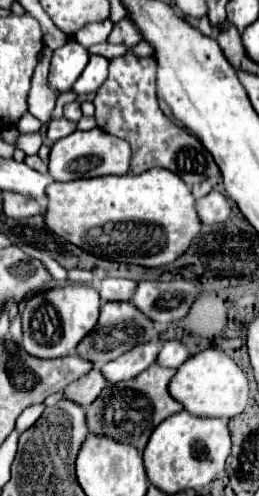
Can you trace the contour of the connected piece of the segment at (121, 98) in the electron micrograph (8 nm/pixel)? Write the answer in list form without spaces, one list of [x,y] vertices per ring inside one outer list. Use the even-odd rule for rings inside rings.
[[[131,48],[113,60],[109,60],[109,78],[97,90],[93,100],[97,128],[107,134],[121,136],[133,148],[131,172],[141,174],[149,168],[167,168],[177,172],[189,186],[201,180],[219,180],[219,166],[213,156],[201,146],[201,142],[189,134],[185,128],[177,126],[171,118],[163,114],[157,102],[157,60],[141,58]],[[105,106],[105,110],[103,110]]]

